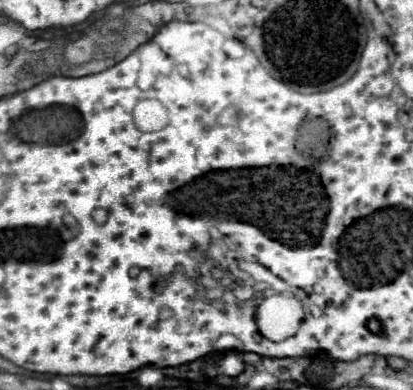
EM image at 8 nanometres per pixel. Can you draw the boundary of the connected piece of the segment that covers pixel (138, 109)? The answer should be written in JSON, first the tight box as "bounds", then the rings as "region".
{"bounds":[133,99,169,131],"region":[[[141,99],[133,107],[133,123],[139,131],[161,131],[169,125],[169,111],[159,99]]]}

